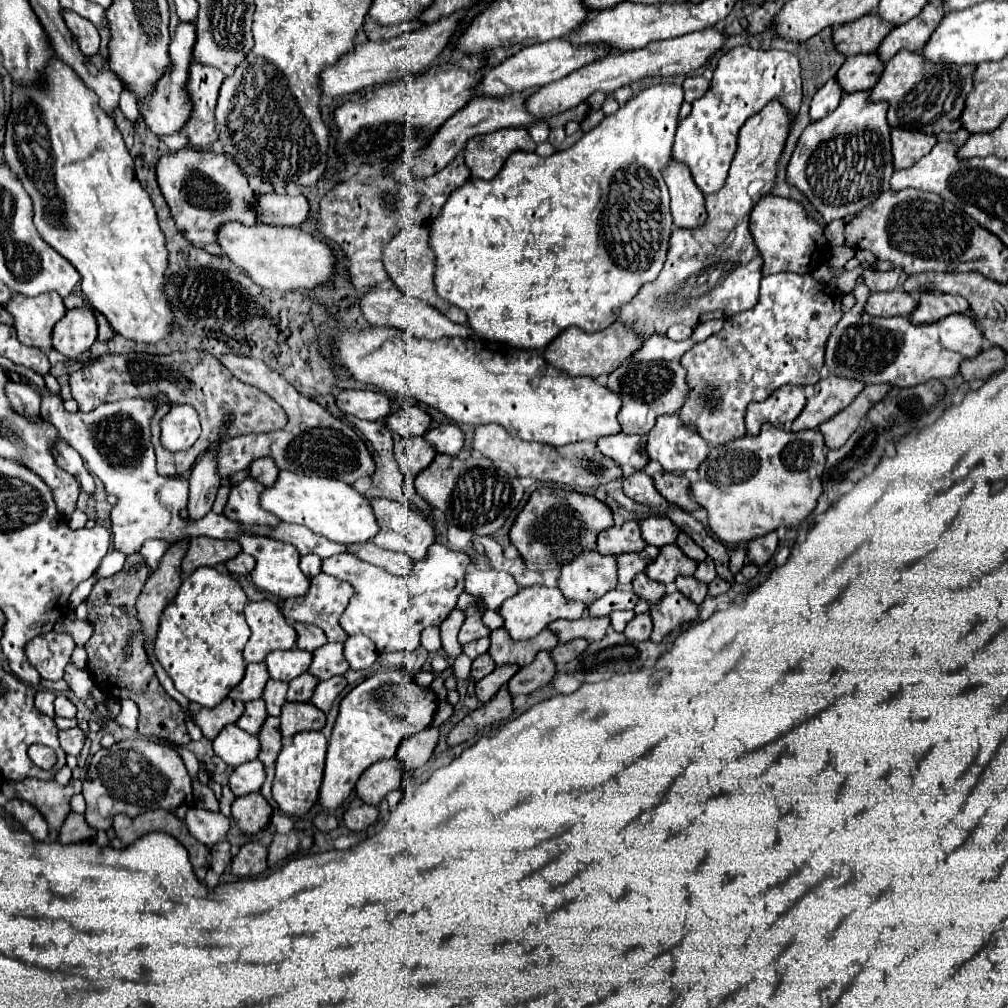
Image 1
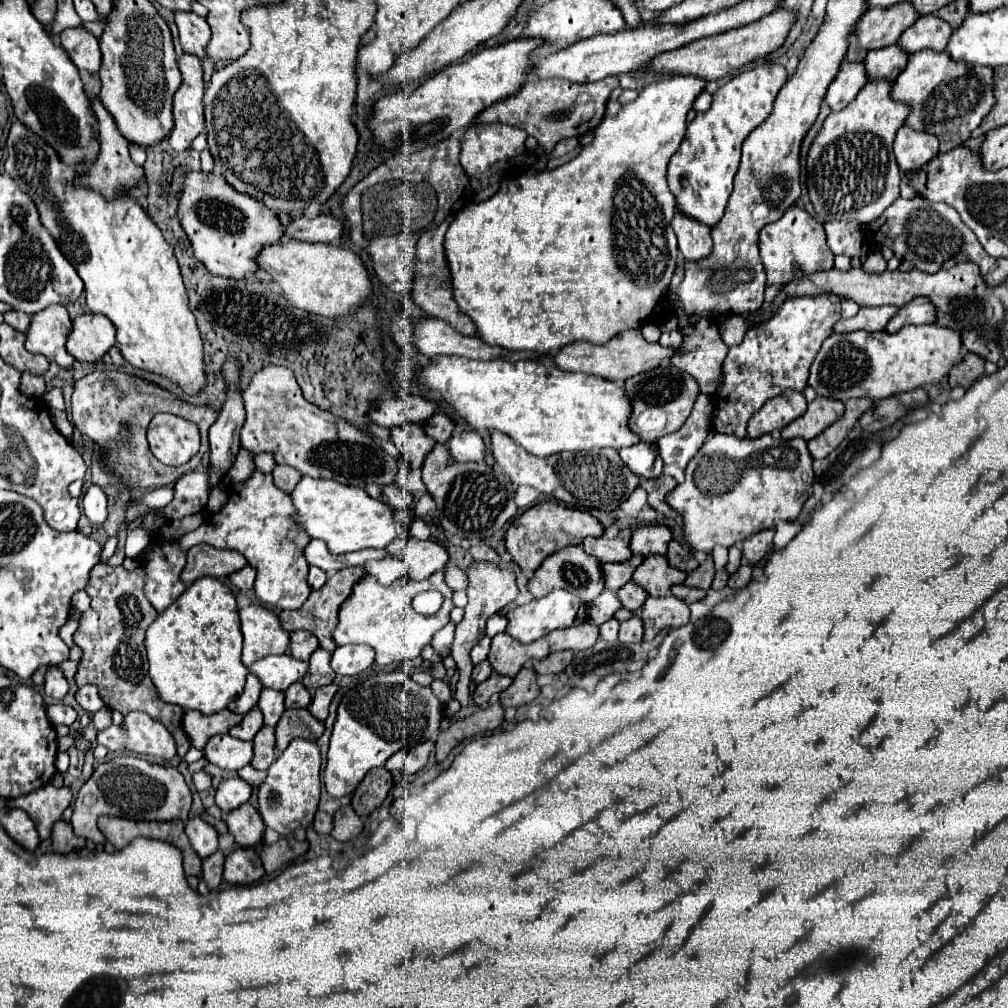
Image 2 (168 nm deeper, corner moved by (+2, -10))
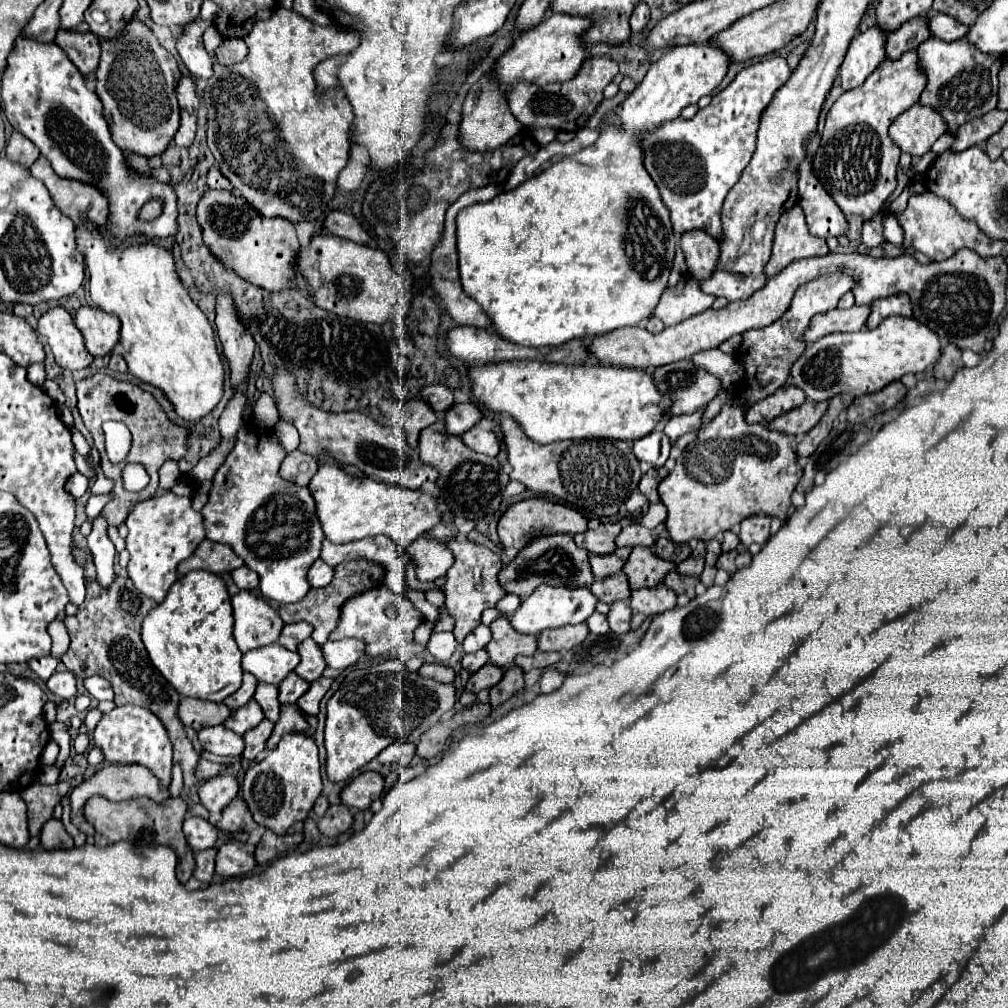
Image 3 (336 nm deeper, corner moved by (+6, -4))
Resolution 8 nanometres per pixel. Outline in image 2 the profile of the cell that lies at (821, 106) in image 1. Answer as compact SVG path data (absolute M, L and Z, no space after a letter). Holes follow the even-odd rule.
M843 62L839 74L827 88L825 104L831 108L831 112L839 112L857 96L857 92L865 84L867 84L867 76L865 76L863 62L855 62L855 64Z

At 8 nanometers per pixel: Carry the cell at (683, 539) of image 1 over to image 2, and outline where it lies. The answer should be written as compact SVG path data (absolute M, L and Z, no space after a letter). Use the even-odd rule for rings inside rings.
M671 540L671 544L669 544L667 560L669 560L669 564L671 564L671 566L675 566L675 568L679 568L679 570L687 572L687 574L689 574L689 572L693 572L693 570L699 566L699 562L695 560L693 552L691 552L687 546L683 546L683 544L675 542L675 540Z

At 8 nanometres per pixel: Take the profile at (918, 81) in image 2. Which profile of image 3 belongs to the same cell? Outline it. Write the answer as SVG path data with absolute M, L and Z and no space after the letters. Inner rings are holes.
M929 38L927 42L919 44L917 52L919 62L927 72L927 86L919 102L941 112L951 132L955 132L963 122L979 118L997 106L997 74L1003 66L1003 56L983 54L967 38L959 38L955 42Z

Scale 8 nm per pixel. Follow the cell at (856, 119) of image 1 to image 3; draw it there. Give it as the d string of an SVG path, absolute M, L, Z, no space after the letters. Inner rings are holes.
M909 50L899 60L885 60L859 88L847 90L831 106L821 146L813 158L813 170L843 214L857 214L863 220L869 220L895 192L895 170L901 150L889 138L887 130L899 114L919 100L925 84L927 76L919 68L917 50Z

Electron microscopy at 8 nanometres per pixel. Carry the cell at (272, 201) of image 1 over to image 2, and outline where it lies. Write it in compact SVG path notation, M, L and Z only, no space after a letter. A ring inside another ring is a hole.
M317 216L317 218L291 218L291 222L285 226L283 236L305 240L305 242L333 242L339 240L343 232L343 224L333 216Z

